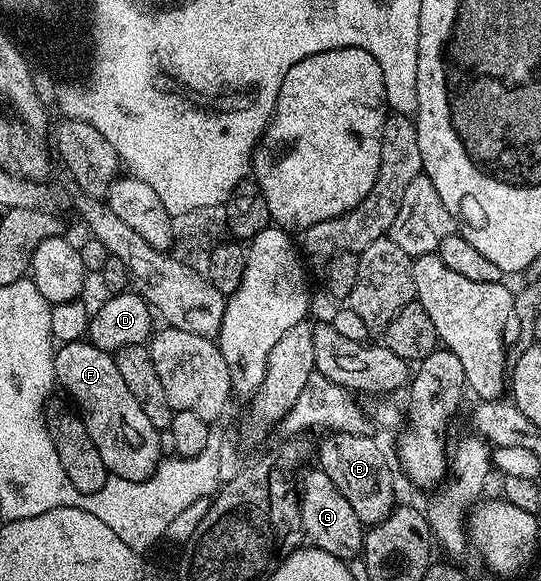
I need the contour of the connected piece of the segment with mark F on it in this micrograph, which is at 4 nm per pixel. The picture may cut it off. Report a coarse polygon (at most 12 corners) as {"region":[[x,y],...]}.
{"region":[[55,349],[54,377],[107,473],[150,478],[162,434],[113,355]]}

